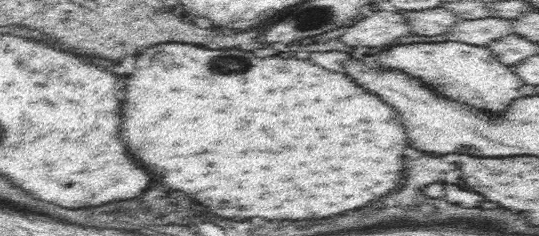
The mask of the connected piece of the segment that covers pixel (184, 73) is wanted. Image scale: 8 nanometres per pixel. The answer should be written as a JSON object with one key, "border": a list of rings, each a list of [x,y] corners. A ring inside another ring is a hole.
{"border":[[[180,42],[156,44],[136,58],[136,68],[130,74],[128,84],[126,84],[126,98],[122,102],[120,130],[122,130],[120,136],[126,142],[130,154],[142,156],[136,160],[150,172],[154,180],[158,178],[162,182],[168,182],[170,188],[184,190],[184,194],[192,194],[192,198],[204,198],[204,202],[208,202],[208,208],[216,210],[216,214],[224,212],[224,218],[262,216],[266,220],[276,220],[276,218],[278,220],[304,220],[304,218],[328,218],[330,214],[340,214],[346,210],[362,208],[366,206],[366,202],[372,202],[374,196],[388,194],[390,190],[396,188],[398,176],[402,172],[402,162],[404,162],[402,152],[408,146],[406,132],[400,124],[400,114],[392,106],[384,104],[376,94],[360,88],[346,74],[330,72],[326,68],[312,64],[310,60],[280,58],[280,56],[256,58],[254,54],[242,52],[238,48],[208,50],[208,48],[198,48],[198,46],[180,44]]]}

